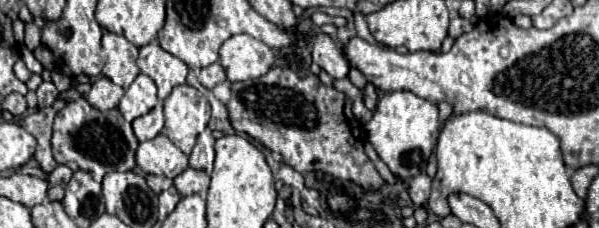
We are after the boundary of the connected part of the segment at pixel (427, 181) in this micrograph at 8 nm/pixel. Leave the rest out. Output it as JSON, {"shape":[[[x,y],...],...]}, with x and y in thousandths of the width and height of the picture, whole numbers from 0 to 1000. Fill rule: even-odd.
{"shape":[[[699,763],[699,772],[693,772],[693,781],[686,789],[683,860],[686,860],[693,912],[703,912],[703,904],[713,895],[716,851],[720,851],[720,807],[723,807],[723,789],[720,789],[713,763]]]}

